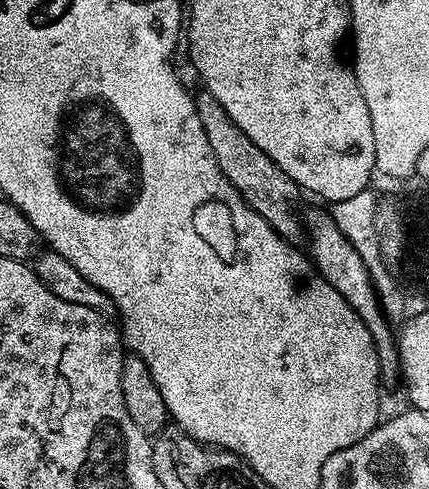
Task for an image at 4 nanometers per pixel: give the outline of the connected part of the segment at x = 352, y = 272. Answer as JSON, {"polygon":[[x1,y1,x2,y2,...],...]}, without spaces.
{"polygon":[[312,208,308,213,305,211,302,216,302,224,306,229,306,240,308,236,308,244,312,247,310,259,315,271,323,276,326,282,330,282,330,286,334,286,334,290,338,290,338,294,342,294,342,298,352,301,353,310,364,320,364,325,368,327,374,338,383,375,385,377,397,375,400,372,398,340,394,335,393,325,385,316,383,308,380,307,380,297,372,285,372,279,366,270,366,262,362,262,358,250,354,250,354,246,348,241,346,234,342,234,342,230,338,230,331,211,324,209,323,212,320,208]]}

